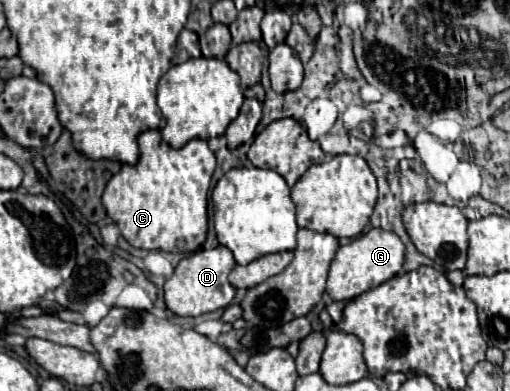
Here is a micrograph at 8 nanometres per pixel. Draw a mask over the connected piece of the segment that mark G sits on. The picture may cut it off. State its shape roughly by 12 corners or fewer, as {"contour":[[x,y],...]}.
{"contour":[[370,229],[338,247],[326,293],[350,301],[392,279],[404,243]]}

